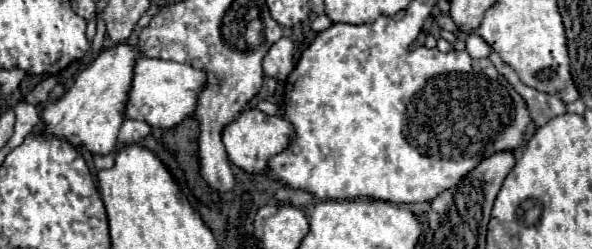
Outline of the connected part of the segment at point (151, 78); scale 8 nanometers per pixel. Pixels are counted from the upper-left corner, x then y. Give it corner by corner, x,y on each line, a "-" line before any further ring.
140,56
134,64
134,76
124,108
124,116
142,120
152,128
172,128
194,112
194,102
206,84
206,74
186,64
154,60

